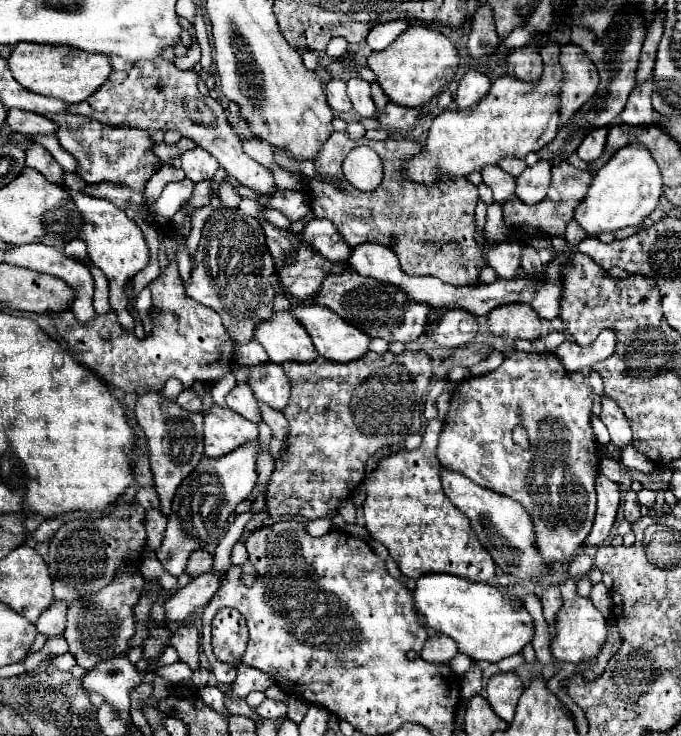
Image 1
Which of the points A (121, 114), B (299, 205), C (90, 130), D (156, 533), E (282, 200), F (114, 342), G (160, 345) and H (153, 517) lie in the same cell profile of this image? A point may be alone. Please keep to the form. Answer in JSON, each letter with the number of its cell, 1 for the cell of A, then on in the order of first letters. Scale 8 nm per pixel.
{"A":1,"B":2,"C":3,"D":4,"E":2,"F":5,"G":5,"H":4}

